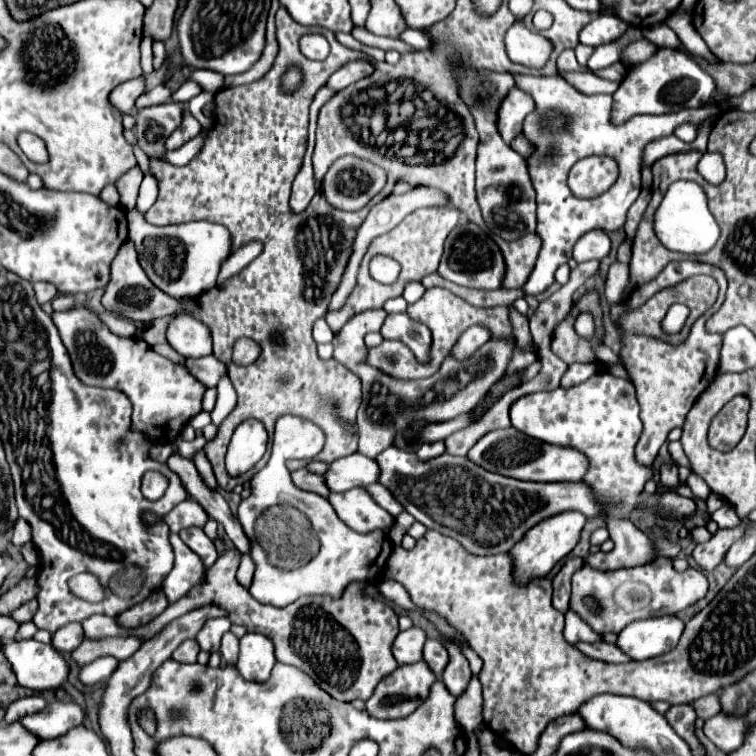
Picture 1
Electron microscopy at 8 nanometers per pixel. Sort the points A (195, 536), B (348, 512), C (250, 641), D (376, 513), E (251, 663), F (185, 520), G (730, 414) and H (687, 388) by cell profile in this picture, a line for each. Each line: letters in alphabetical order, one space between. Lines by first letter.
A
B D
C E
F
G
H

